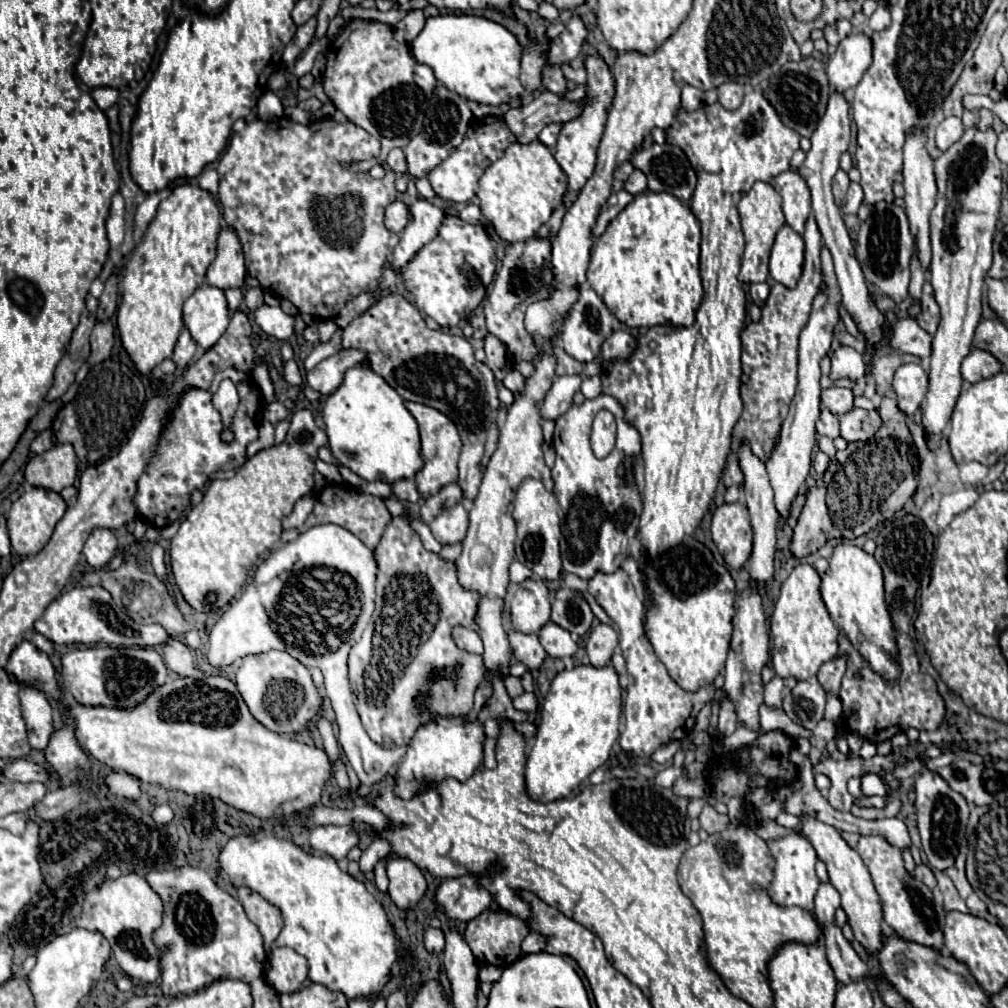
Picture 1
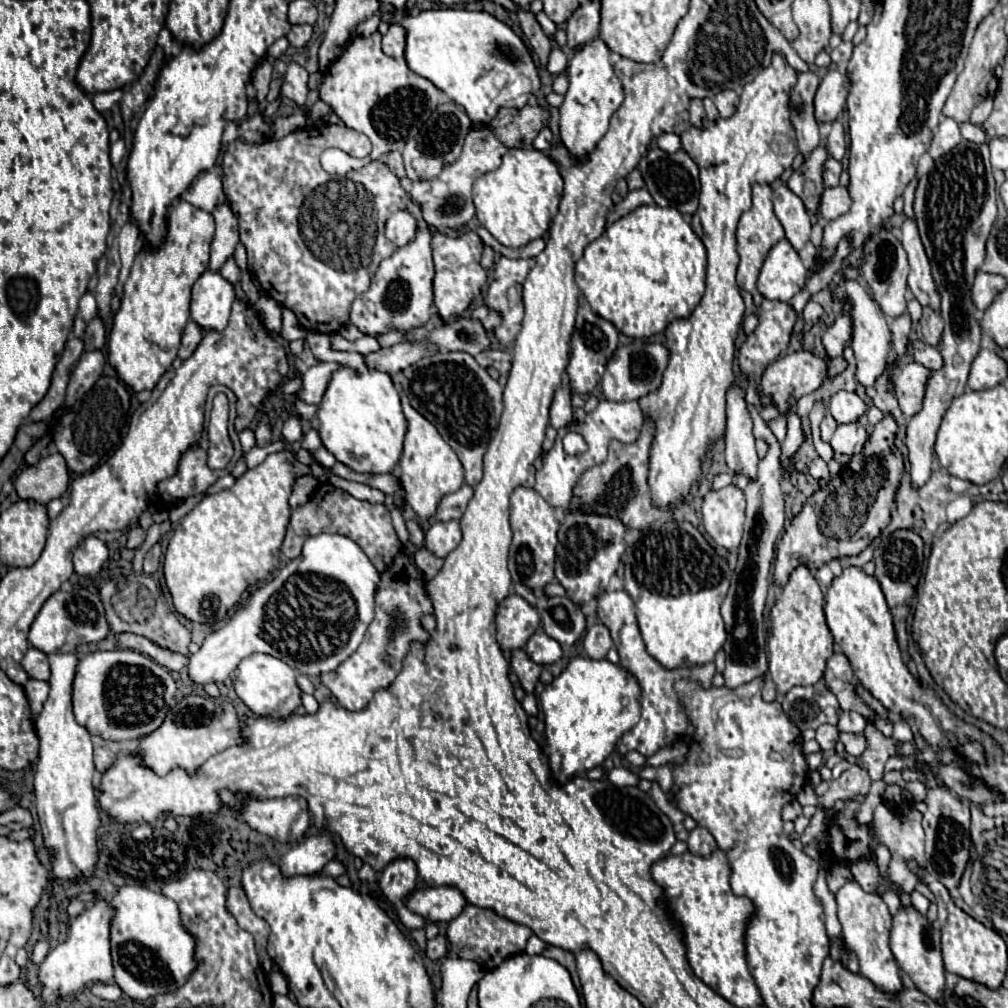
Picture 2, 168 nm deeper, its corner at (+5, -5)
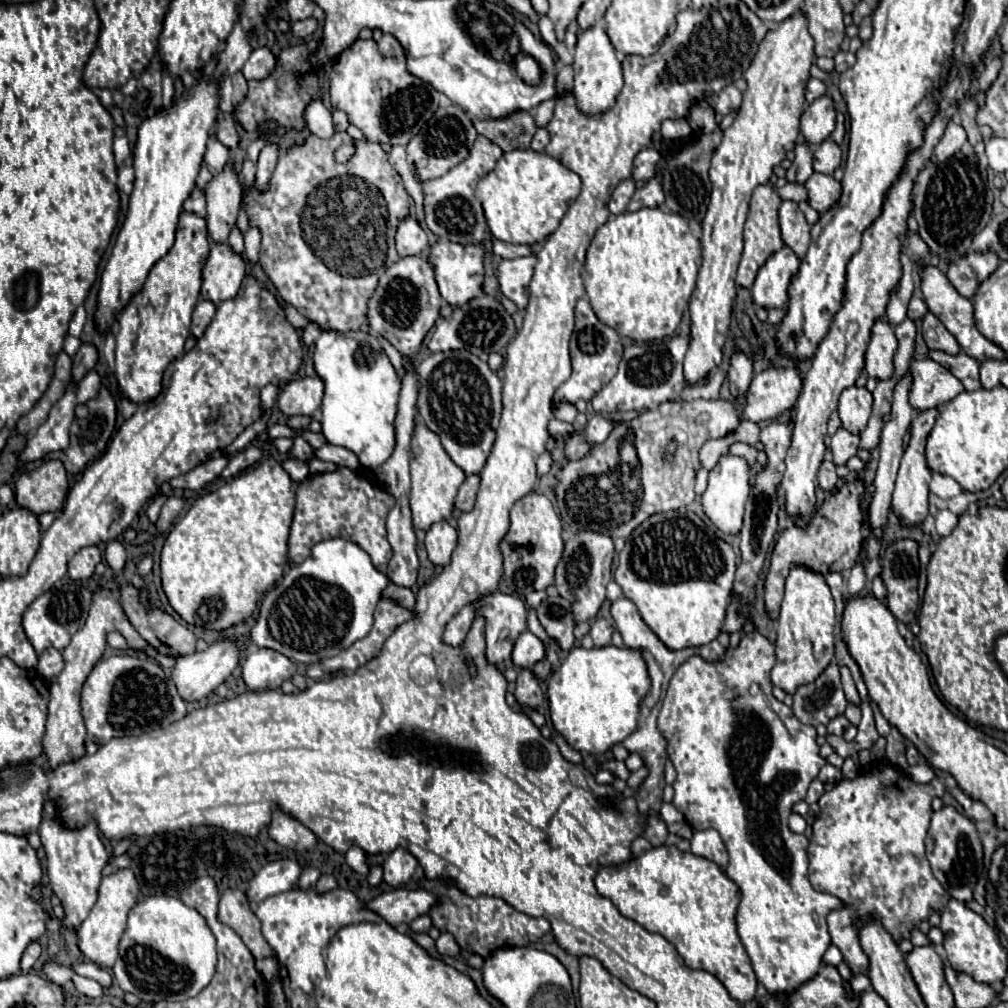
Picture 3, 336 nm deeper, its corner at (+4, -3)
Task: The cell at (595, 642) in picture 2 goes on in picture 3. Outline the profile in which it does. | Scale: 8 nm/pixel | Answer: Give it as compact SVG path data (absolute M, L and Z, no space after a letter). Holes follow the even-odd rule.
M597 618L597 620L591 624L591 638L593 638L593 644L595 644L597 648L609 646L613 632L615 632L615 626L613 626L611 620Z

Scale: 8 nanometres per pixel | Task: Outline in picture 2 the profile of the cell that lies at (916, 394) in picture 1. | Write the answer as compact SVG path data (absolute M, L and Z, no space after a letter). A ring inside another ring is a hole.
M918 362L904 364L900 372L896 374L894 378L896 398L900 404L900 410L906 416L914 416L922 410L922 400L924 400L928 378L930 378L930 370Z

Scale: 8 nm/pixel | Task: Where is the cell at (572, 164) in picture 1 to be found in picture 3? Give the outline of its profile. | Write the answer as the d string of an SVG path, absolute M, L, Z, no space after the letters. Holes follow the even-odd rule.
M595 24L593 28L579 34L573 58L573 70L575 70L575 86L571 94L575 96L579 112L587 116L597 116L615 106L615 100L623 88L623 76L621 76L621 64L615 56L615 50L611 46L611 40L603 24Z

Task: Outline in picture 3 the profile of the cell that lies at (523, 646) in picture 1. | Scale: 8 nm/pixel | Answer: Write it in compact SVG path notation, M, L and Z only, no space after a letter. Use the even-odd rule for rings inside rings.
M523 668L517 676L515 698L519 704L527 704L531 708L545 704L545 696L543 696L543 690L539 686L539 680L533 676L533 672L529 668Z

